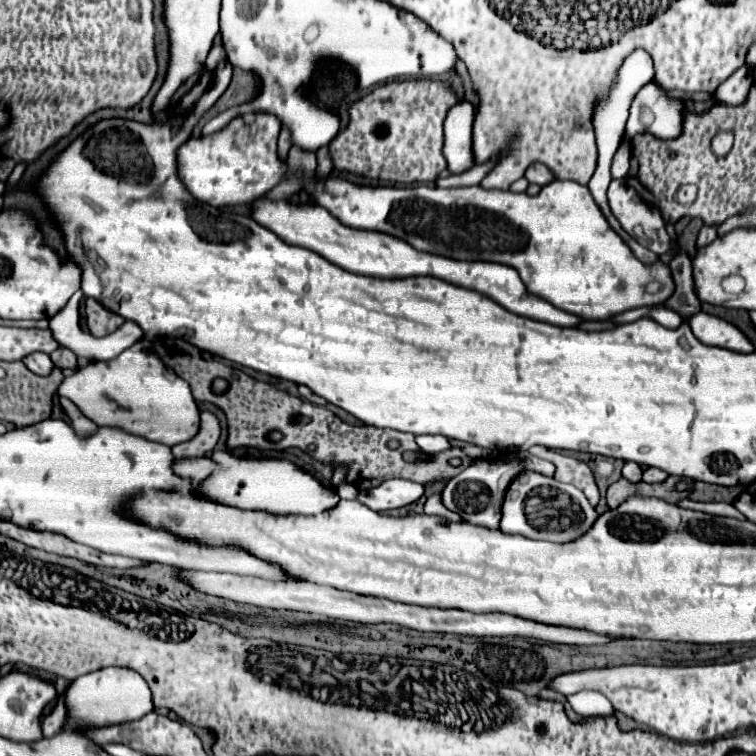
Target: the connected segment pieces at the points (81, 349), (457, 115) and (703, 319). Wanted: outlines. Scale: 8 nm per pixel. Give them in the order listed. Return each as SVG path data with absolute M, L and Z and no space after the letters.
M77 291L77 293L67 301L67 305L65 305L55 317L49 319L49 327L51 327L51 331L53 331L53 337L55 337L55 341L57 341L61 347L71 349L77 357L85 357L87 361L111 361L111 359L119 357L119 353L123 353L125 349L129 349L131 345L135 345L135 343L143 337L141 327L139 327L137 323L133 323L133 321L125 321L115 333L111 333L111 335L107 335L107 337L95 337L95 335L82 331L79 323L79 307L82 298L83 292Z
M459 101L453 105L445 119L445 145L443 155L447 161L447 169L453 175L461 175L475 165L473 155L473 105L467 101Z
M695 313L687 319L693 335L705 343L705 345L715 345L715 347L723 347L723 349L731 349L731 351L739 351L739 353L751 353L755 351L753 343L747 339L747 335L735 327L733 323L727 323L715 315L709 313Z

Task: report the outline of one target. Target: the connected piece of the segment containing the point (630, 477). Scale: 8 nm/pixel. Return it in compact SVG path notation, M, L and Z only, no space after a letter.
M625 463L622 468L622 476L631 483L641 483L641 467L637 463Z

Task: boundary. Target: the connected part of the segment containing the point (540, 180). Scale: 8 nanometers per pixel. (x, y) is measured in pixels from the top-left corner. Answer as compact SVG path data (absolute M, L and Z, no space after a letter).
M535 163L535 165L531 165L527 171L525 171L525 177L527 177L527 181L529 183L537 183L537 185L547 185L547 183L551 183L555 177L549 173L549 169L547 169L547 165L543 165L543 163Z

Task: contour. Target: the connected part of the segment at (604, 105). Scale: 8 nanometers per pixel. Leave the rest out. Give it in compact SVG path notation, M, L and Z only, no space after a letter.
M633 51L633 53L623 61L623 65L619 67L613 85L607 89L605 95L599 95L599 97L595 99L595 105L593 105L593 119L591 119L593 123L591 123L591 125L593 125L593 129L595 129L597 147L599 147L599 167L597 167L597 171L595 171L595 175L591 177L591 181L589 181L587 187L589 187L589 191L593 193L593 199L595 199L595 203L599 205L601 213L605 213L605 219L609 221L609 225L611 225L615 231L617 231L617 227L621 227L621 225L619 225L619 221L613 217L613 213L611 213L611 209L609 209L609 205L607 205L607 197L605 197L607 187L609 187L609 183L611 183L609 167L611 167L611 159L613 159L617 147L619 147L621 141L623 141L625 125L627 125L627 119L629 119L629 109L631 109L631 105L633 105L633 101L635 101L639 89L641 89L643 85L647 85L651 79L653 79L651 55L649 55L647 51Z

